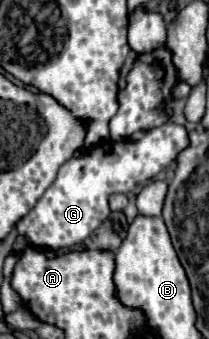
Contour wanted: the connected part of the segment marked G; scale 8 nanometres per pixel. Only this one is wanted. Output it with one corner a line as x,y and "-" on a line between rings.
162,124
144,134
142,140
108,140
86,150
80,158
70,158
58,170
52,186
42,194
36,206
16,224
20,234
28,236
32,246
46,246
52,250
74,246
88,238
108,218
108,196
116,192
130,192
136,184
154,178
166,168
176,154
188,146
188,132
178,124

